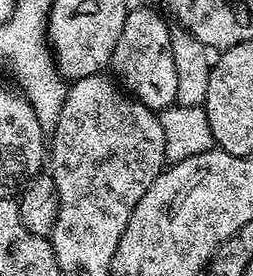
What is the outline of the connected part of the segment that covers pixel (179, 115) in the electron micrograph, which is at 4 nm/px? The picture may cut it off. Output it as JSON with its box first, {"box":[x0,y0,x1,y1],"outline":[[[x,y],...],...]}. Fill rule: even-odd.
{"box":[159,38,214,162],"outline":[[[198,38],[190,40],[190,46],[172,46],[172,53],[174,66],[178,70],[176,104],[180,106],[163,109],[159,113],[159,118],[161,126],[164,127],[167,159],[175,162],[190,158],[194,154],[213,151],[214,141],[210,130],[210,118],[205,114],[203,107],[200,107],[206,98],[213,61],[210,59],[209,49],[205,48],[202,42],[198,42]],[[182,104],[196,104],[196,108],[180,108]]]}

